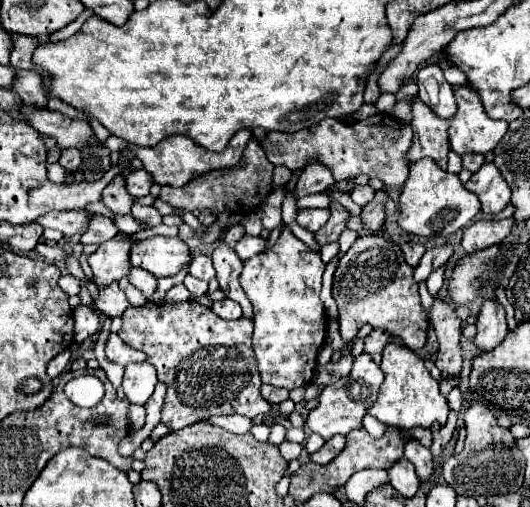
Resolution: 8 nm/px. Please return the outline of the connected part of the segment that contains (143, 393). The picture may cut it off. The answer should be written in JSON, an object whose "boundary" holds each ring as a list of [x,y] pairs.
{"boundary":[[[144,361],[144,363],[126,365],[122,389],[124,389],[128,401],[144,405],[148,401],[148,397],[152,395],[156,383],[158,383],[156,371],[154,371],[154,367],[150,363]]]}

